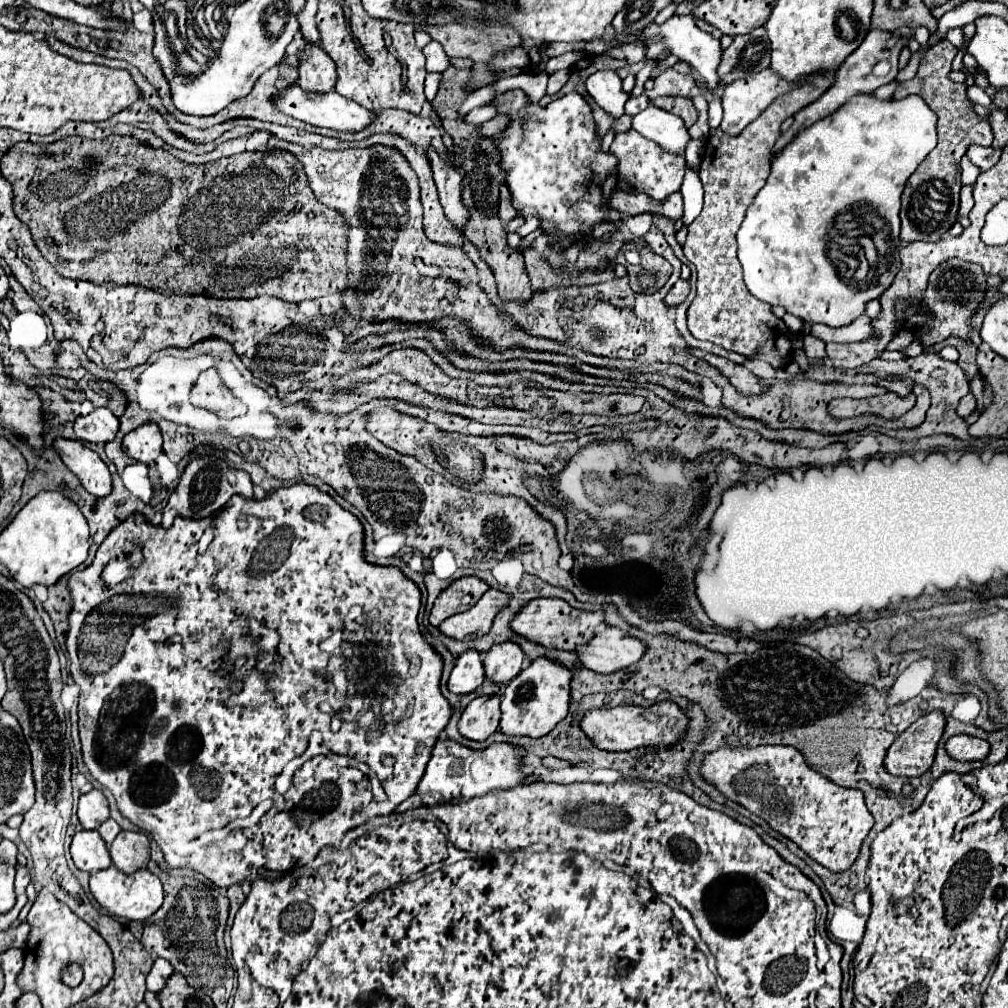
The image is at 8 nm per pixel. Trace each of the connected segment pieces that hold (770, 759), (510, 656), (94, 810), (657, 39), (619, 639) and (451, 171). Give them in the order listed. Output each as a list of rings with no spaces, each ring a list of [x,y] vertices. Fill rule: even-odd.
[[[790,745],[718,749],[702,761],[702,775],[728,799],[768,821],[772,829],[792,839],[804,853],[830,871],[850,869],[874,825],[860,789],[834,785],[828,777],[812,769],[804,755]],[[780,811],[786,815],[786,823],[780,823]]]
[[[504,641],[484,651],[482,663],[488,679],[492,679],[494,683],[508,683],[522,671],[524,651],[514,641]]]
[[[92,789],[90,793],[80,795],[78,819],[84,829],[98,829],[108,817],[108,801],[100,789]]]
[[[672,15],[668,21],[664,21],[662,25],[658,23],[650,23],[646,29],[642,29],[642,33],[636,33],[636,41],[644,45],[646,49],[646,61],[654,61],[658,55],[662,55],[664,51],[668,51],[670,55],[676,55],[680,61],[686,61],[688,65],[692,65],[696,69],[696,73],[708,83],[712,97],[708,103],[708,123],[710,129],[720,125],[722,119],[722,79],[718,77],[718,65],[722,63],[722,47],[720,47],[720,39],[716,39],[712,33],[702,31],[692,15]]]
[[[600,627],[596,637],[580,651],[584,667],[596,673],[614,673],[638,663],[646,653],[644,641],[630,637],[618,627]]]
[[[434,149],[426,151],[428,159],[430,159],[430,167],[434,173],[434,181],[438,187],[438,195],[440,195],[440,203],[448,215],[448,219],[456,225],[456,229],[464,229],[466,219],[470,217],[462,205],[462,197],[460,197],[460,173],[456,171],[454,165],[446,165],[446,161],[442,161],[442,157],[438,157],[438,153],[434,153]]]

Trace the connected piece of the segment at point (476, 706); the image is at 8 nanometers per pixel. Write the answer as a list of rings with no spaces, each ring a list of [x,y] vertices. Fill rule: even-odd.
[[[480,695],[474,701],[470,701],[468,707],[464,709],[458,729],[466,739],[484,741],[498,729],[500,717],[502,717],[500,697]]]

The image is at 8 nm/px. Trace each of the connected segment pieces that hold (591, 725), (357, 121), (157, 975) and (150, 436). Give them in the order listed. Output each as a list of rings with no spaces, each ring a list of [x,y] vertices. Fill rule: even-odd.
[[[658,701],[650,707],[620,705],[610,709],[592,709],[584,715],[580,727],[594,741],[596,747],[606,751],[632,751],[638,747],[670,747],[682,741],[690,717],[674,701]]]
[[[298,83],[288,85],[282,93],[272,97],[272,103],[286,115],[296,117],[300,121],[306,121],[310,125],[316,127],[328,127],[334,131],[360,131],[362,127],[366,127],[372,121],[372,113],[364,107],[360,107],[356,101],[350,101],[346,97],[342,97],[336,91],[330,93],[306,93],[304,89],[300,89]]]
[[[156,959],[150,973],[148,973],[148,981],[146,981],[146,987],[148,991],[154,991],[158,993],[164,985],[166,985],[166,979],[172,975],[172,965],[166,961],[166,959]]]
[[[142,423],[134,431],[124,435],[122,449],[140,463],[154,463],[156,457],[162,453],[162,433],[156,423]]]

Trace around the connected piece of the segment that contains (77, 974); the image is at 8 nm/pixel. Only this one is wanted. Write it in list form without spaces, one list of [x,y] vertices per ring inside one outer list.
[[[68,965],[66,971],[62,973],[62,981],[66,985],[78,985],[82,981],[82,969],[78,965]]]

